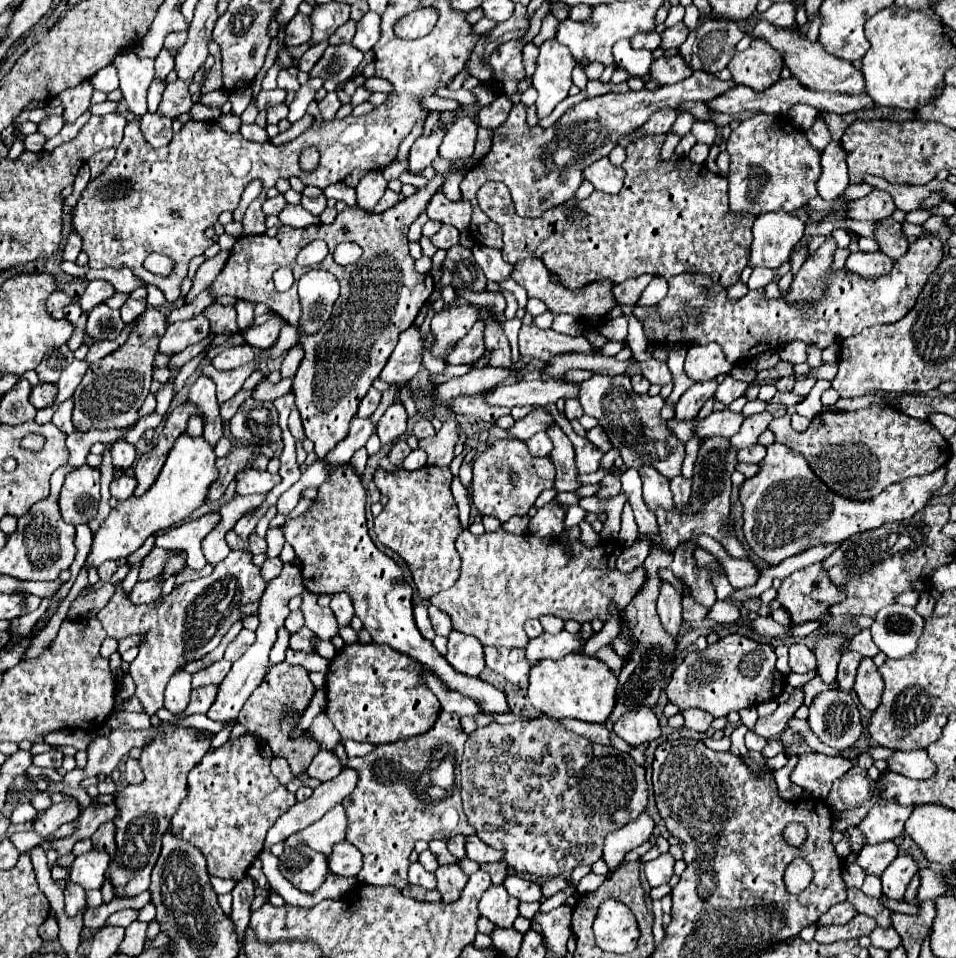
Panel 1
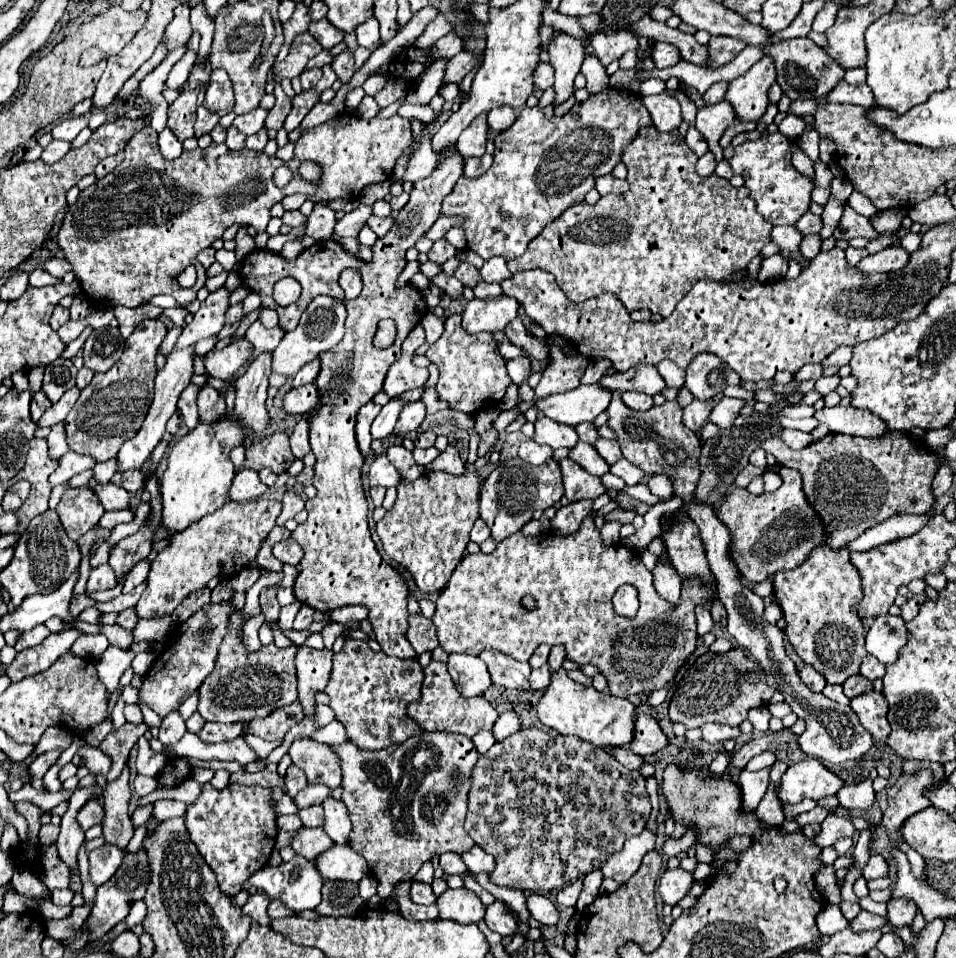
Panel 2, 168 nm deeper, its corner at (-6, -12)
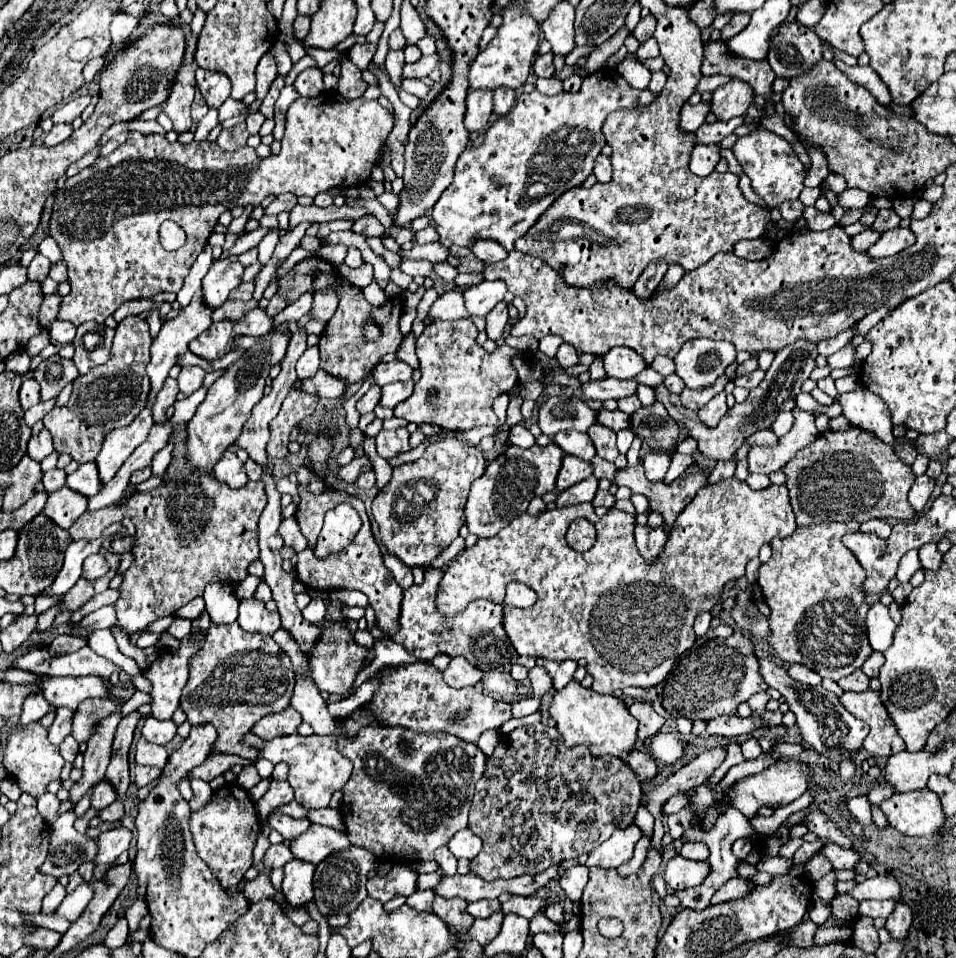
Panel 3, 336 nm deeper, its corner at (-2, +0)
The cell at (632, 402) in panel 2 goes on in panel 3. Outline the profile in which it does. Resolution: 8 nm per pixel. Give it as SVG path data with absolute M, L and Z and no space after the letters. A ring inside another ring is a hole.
M637 394L633 396L627 396L627 398L621 398L619 400L619 410L625 412L625 414L631 414L631 412L637 412L641 408L641 402L637 398Z

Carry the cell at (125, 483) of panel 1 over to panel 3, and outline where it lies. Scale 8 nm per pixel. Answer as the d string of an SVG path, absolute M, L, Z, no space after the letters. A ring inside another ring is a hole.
M85 462L81 464L73 474L67 476L67 486L75 492L81 492L85 496L95 496L101 492L103 484L97 472L97 464L95 462Z

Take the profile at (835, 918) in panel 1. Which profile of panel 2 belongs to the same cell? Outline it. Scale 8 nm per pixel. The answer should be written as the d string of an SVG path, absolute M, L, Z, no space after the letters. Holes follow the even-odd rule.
M861 910L857 914L857 918L849 924L855 932L863 932L863 930L875 930L875 928L883 928L887 924L887 918L885 916L877 916L877 914L871 914L871 912L865 912Z

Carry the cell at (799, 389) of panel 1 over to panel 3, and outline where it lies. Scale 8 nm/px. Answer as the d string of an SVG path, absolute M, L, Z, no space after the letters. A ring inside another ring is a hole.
M845 346L827 358L827 366L829 368L849 368L853 364L853 354L855 354L855 348Z

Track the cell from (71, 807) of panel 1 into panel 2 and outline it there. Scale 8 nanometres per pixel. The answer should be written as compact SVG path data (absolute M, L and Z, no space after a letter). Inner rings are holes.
M99 800L87 802L87 804L81 808L77 820L79 820L79 824L83 826L83 830L89 830L93 824L101 824L101 822L103 822L103 804L101 804Z

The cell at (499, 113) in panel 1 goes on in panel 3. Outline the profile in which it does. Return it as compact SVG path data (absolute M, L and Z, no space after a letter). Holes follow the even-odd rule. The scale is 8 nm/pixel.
M497 88L493 90L493 112L497 116L507 114L515 104L515 90L511 88Z

